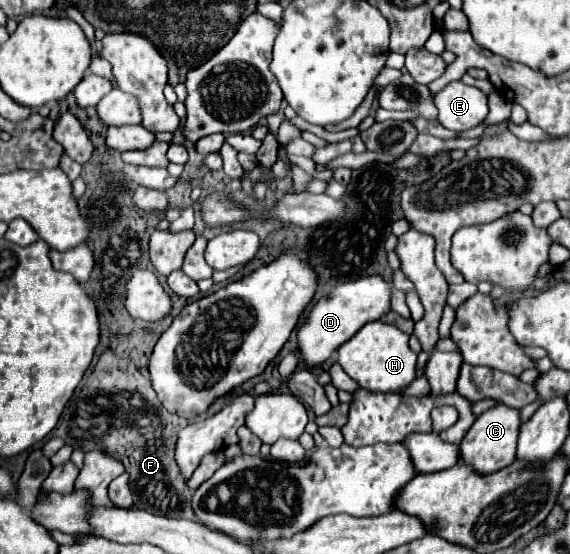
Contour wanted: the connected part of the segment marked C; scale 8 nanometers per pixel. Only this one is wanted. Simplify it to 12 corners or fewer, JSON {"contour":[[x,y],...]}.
{"contour":[[484,411],[460,443],[478,473],[516,459],[520,411]]}

